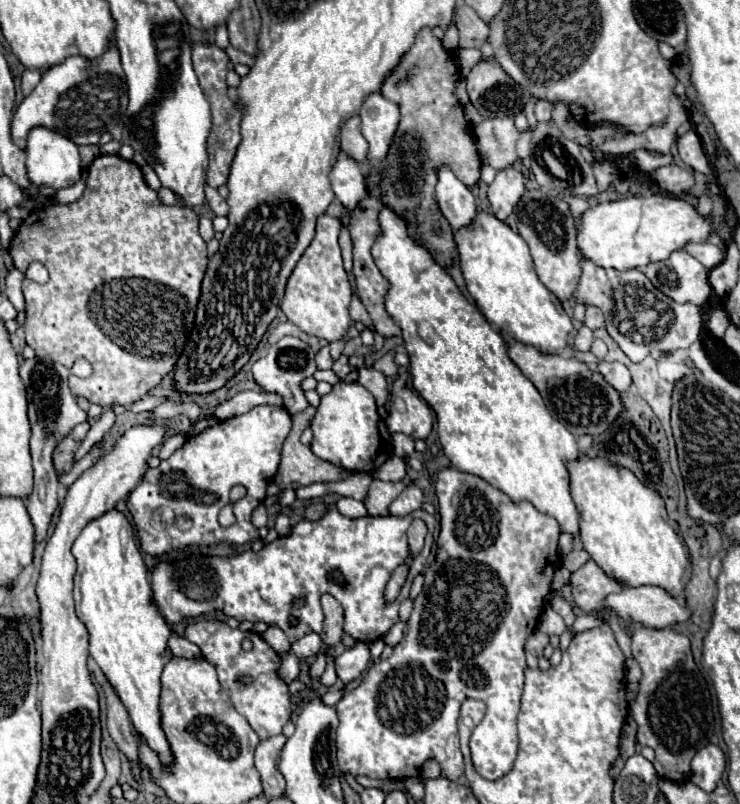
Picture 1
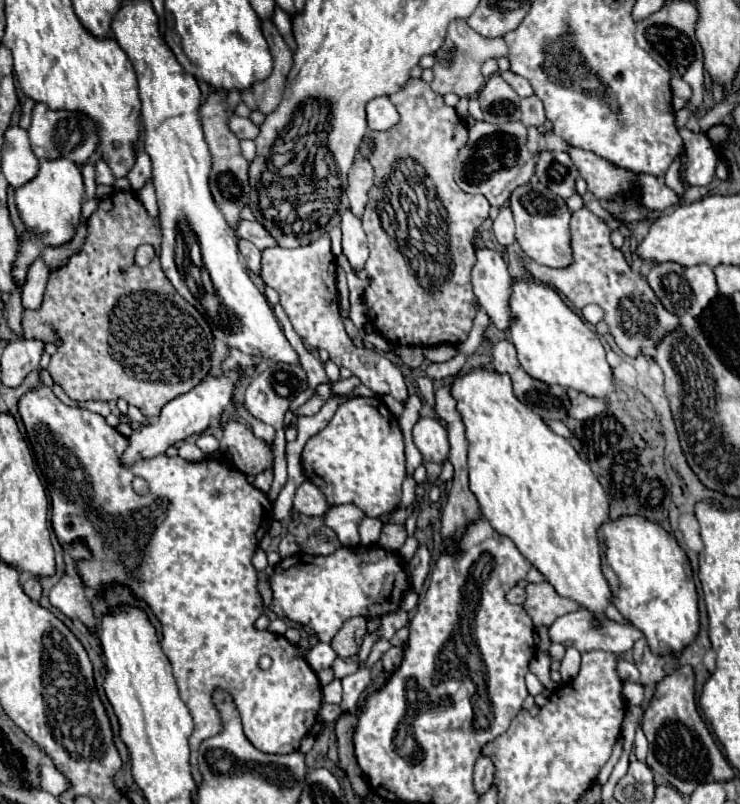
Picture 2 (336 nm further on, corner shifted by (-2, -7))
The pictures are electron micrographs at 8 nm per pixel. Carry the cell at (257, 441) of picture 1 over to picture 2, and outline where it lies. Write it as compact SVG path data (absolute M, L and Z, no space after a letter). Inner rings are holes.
M46 385L24 393L18 401L18 413L50 491L50 521L60 545L64 547L74 541L82 541L92 553L90 559L74 563L84 587L102 597L110 587L126 585L132 595L138 601L144 601L162 623L162 651L172 663L180 697L194 717L194 733L190 737L190 765L194 781L198 785L202 783L196 763L200 743L222 731L222 719L212 701L214 689L222 689L232 695L240 713L244 735L258 751L274 755L298 751L300 741L318 721L322 685L306 659L296 653L298 649L294 643L290 643L284 635L258 631L254 627L254 621L264 611L264 603L258 593L258 573L252 567L252 555L258 549L260 539L268 533L274 517L272 503L266 493L252 487L244 473L234 469L228 461L206 459L200 463L188 463L178 455L158 455L152 459L140 459L132 465L122 465L120 457L128 447L128 437L110 427L102 415L84 407L64 405ZM132 475L148 481L148 495L142 497L132 491ZM262 655L272 657L272 667L266 671L258 667L258 659Z

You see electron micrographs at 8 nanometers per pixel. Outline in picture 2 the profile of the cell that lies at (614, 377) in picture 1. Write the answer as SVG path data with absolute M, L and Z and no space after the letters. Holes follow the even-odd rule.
M578 395L576 399L570 401L570 411L568 415L574 419L590 419L606 409L606 401L602 399L590 399L588 395Z

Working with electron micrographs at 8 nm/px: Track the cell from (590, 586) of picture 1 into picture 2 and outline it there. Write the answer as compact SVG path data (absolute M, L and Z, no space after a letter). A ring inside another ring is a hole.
M546 581L538 585L526 585L526 601L522 607L532 617L536 627L550 627L556 617L580 609L578 603L562 599Z

